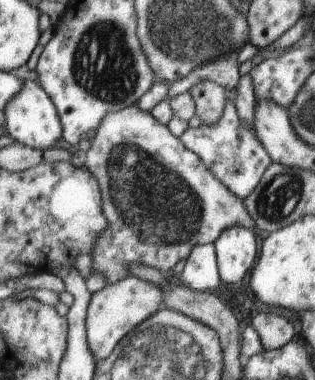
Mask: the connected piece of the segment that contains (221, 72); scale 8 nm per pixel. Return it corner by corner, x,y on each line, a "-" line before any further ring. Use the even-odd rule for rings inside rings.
238,49
238,51
234,51
234,53
230,53
230,55
224,55
224,57
220,57
220,59
206,61
204,65
198,65
198,67
192,69
184,79
169,85
166,100
170,101
177,95
188,92
192,85
196,85
196,83
200,83
200,81
217,83
224,87
229,94
234,87
237,87
238,79
240,79
239,64
236,62
240,51
241,49

